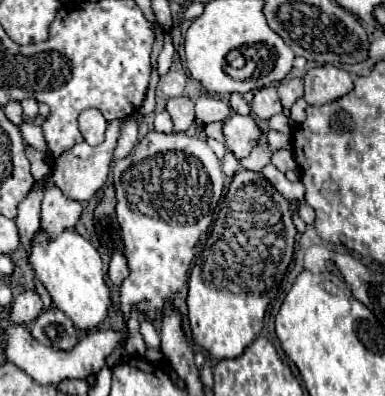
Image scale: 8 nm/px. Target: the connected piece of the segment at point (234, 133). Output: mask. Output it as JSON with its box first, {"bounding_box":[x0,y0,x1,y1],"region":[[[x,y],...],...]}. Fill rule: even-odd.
{"bounding_box":[222,115,262,159],"region":[[[232,115],[232,117],[224,119],[222,129],[224,129],[224,147],[236,159],[248,157],[248,153],[252,151],[256,141],[262,137],[260,127],[256,125],[256,121],[250,115],[246,115],[246,117]]]}

